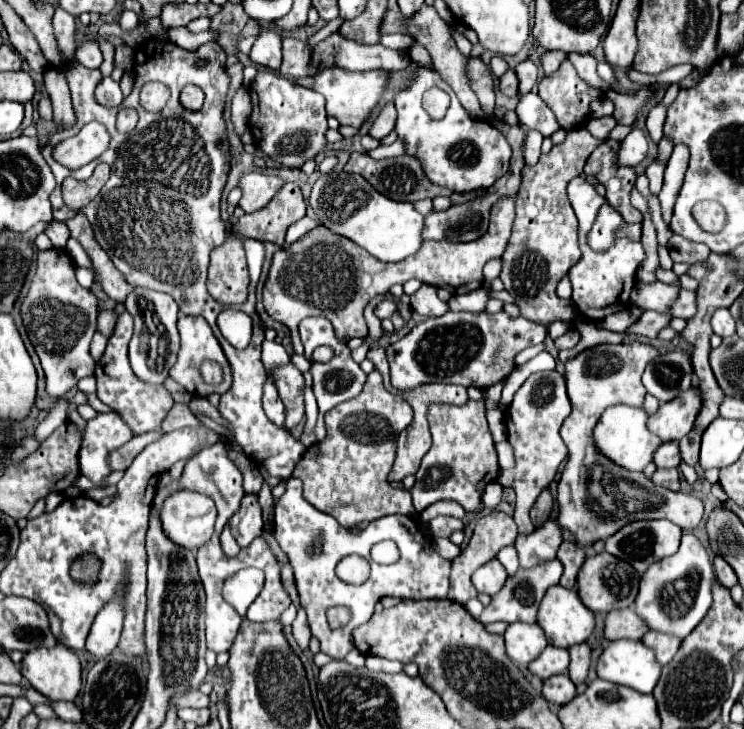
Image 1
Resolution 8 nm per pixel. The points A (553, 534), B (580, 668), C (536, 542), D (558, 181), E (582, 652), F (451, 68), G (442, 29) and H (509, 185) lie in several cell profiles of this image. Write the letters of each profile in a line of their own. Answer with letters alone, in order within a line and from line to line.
A C
B E
D
F G
H

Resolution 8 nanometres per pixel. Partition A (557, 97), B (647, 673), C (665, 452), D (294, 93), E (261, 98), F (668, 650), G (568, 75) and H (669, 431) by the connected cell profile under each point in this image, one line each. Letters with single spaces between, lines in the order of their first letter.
A G
B
C
D E
F
H

